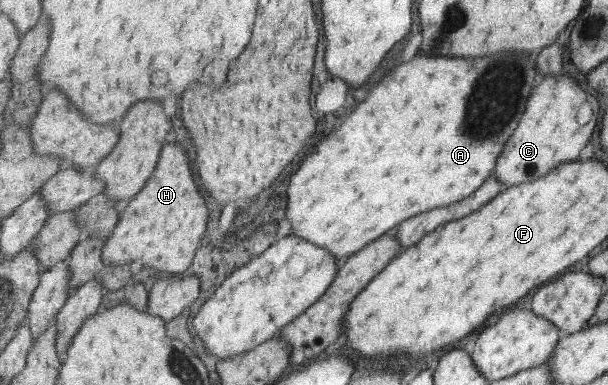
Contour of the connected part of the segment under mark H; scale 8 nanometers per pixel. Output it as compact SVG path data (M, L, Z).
M174 142L164 146L164 154L160 158L160 164L156 167L155 173L150 177L148 184L132 199L122 207L119 223L112 234L105 241L102 258L106 267L126 266L131 262L142 262L142 266L153 267L163 275L180 275L186 272L202 245L202 236L208 228L208 218L210 218L210 208L200 192L192 162L188 156L188 150Z

